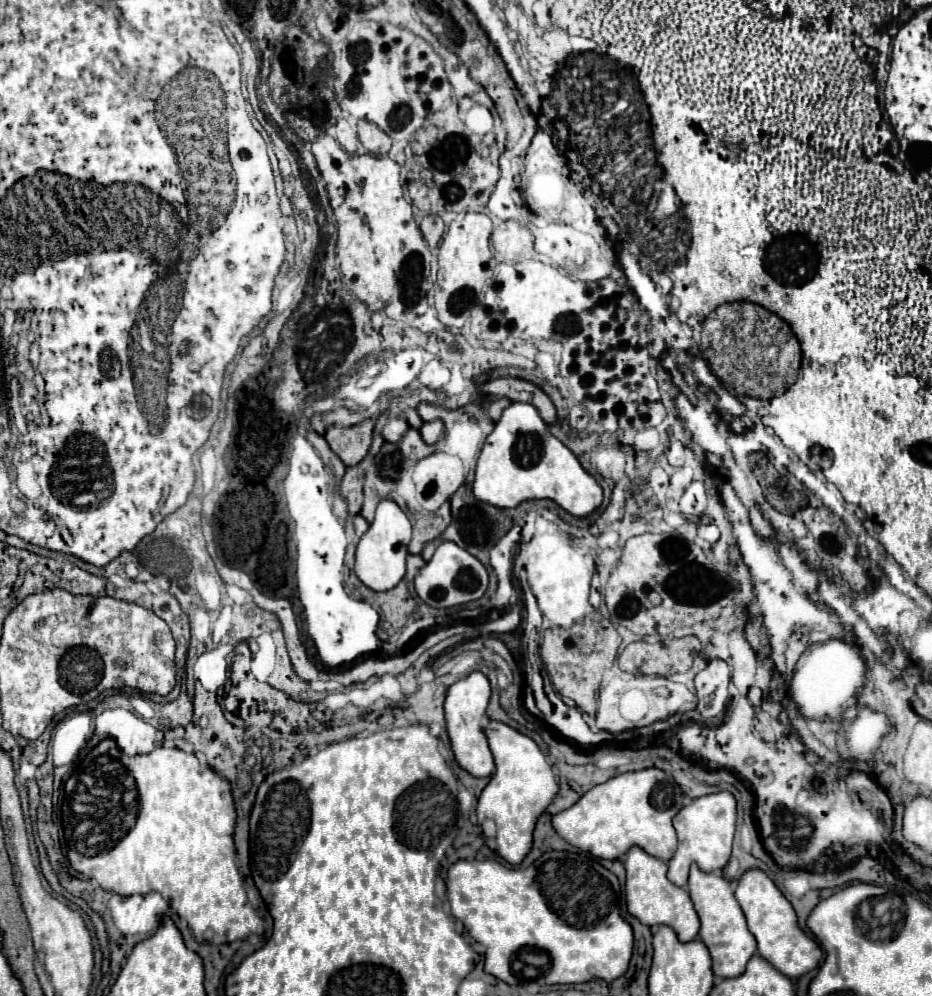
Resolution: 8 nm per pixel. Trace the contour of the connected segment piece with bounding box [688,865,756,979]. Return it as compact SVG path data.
M692 865L690 877L688 877L688 893L700 917L698 939L708 947L712 955L714 975L722 979L742 975L748 959L756 953L756 941L754 941L754 935L746 927L744 913L734 899L734 891L730 889L730 883L718 873L704 873L696 865Z

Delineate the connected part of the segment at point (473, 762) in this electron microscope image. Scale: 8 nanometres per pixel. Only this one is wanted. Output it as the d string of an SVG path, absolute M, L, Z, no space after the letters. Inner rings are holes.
M472 671L468 677L452 683L446 691L444 713L446 713L446 729L448 729L452 753L454 753L456 763L462 769L466 769L472 777L488 777L494 771L494 759L492 759L486 735L480 725L484 711L488 707L488 699L490 699L490 683L478 671Z

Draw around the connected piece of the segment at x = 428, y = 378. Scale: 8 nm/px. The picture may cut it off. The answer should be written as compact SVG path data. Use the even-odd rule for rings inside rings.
M438 359L426 363L418 375L418 381L428 389L442 389L444 383L448 383L448 379L450 379L450 371Z

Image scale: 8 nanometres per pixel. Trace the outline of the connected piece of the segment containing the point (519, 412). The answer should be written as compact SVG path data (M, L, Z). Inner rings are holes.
M512 403L502 411L500 421L480 451L472 493L476 499L500 509L514 509L530 499L552 499L574 517L588 517L602 503L602 487L598 481L548 431L548 425L530 403Z

